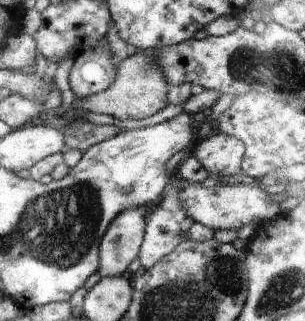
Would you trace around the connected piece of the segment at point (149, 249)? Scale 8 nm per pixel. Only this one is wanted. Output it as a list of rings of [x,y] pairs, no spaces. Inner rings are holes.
[[[156,208],[149,210],[147,227],[141,241],[138,258],[142,267],[150,269],[162,257],[166,257],[184,240],[180,228],[180,216]]]

